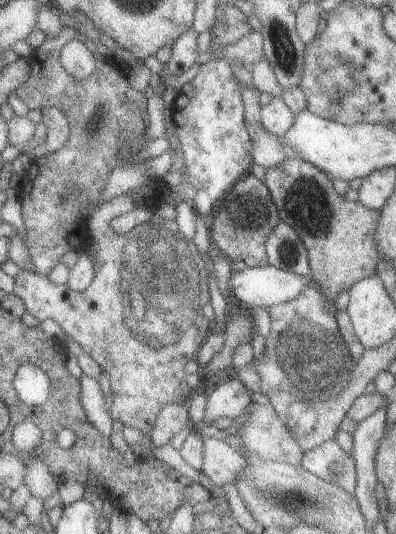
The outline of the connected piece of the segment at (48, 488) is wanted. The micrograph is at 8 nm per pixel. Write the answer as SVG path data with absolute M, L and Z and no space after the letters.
M35 453L26 454L23 464L22 484L29 490L31 496L43 500L57 492L58 480L48 473L45 464Z

